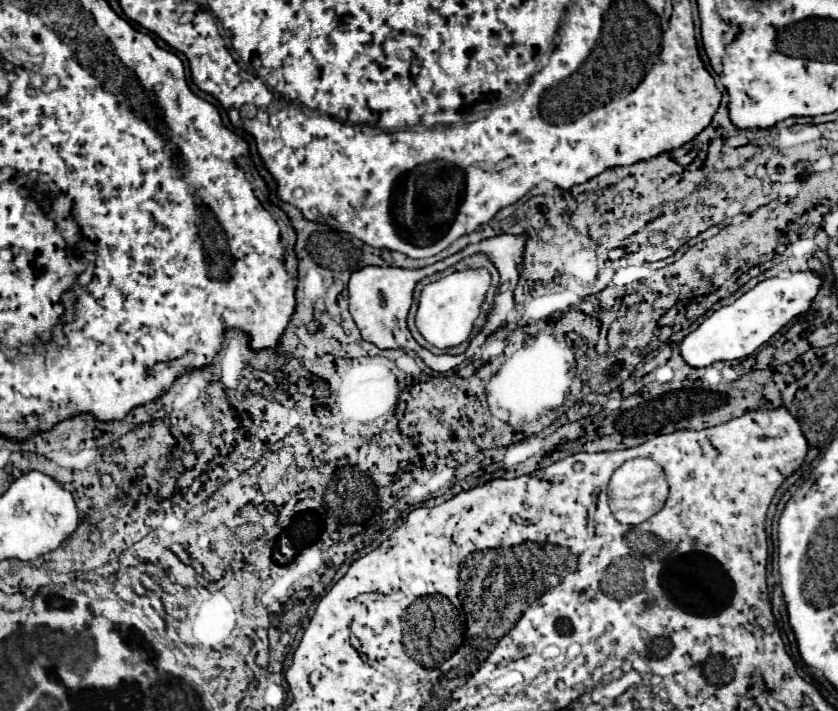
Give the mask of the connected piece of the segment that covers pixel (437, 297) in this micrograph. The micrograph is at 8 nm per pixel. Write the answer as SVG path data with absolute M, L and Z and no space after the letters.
M465 270L465 272L453 272L437 282L427 284L421 292L415 318L415 324L419 332L425 336L425 340L437 348L457 346L465 342L471 334L473 320L479 314L479 306L489 288L489 282L491 278L485 270Z

